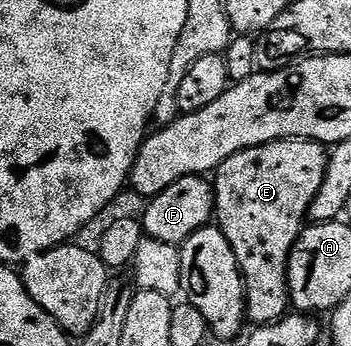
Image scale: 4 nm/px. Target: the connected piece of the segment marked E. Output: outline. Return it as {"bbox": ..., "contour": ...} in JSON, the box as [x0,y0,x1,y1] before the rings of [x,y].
{"bbox":[212,140,329,327],"contour":[[[282,140],[235,152],[235,156],[223,160],[212,175],[215,224],[223,236],[227,236],[227,244],[231,244],[237,257],[245,281],[245,313],[254,327],[269,326],[290,313],[289,254],[307,225],[309,209],[315,196],[319,196],[319,188],[323,188],[328,167],[329,154],[322,143]]]}

